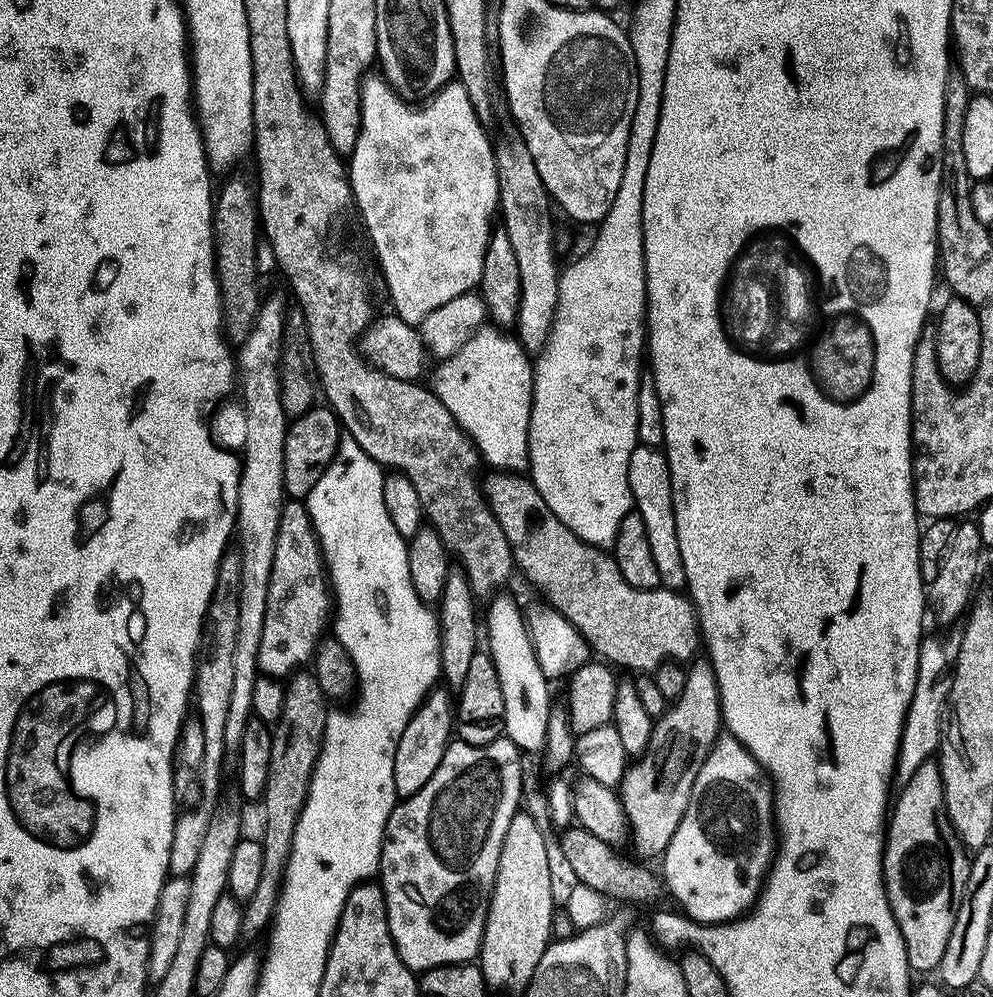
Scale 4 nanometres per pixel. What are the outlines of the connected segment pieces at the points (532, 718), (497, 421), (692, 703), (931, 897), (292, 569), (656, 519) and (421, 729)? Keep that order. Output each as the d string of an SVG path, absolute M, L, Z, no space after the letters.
M508 594L497 595L491 601L488 624L486 620L486 648L498 666L498 674L502 678L502 694L506 697L504 731L507 739L519 746L521 753L540 754L548 744L548 727L554 707L553 685L538 662L536 644L532 640L526 612L524 616L519 602L504 595Z
M484 325L454 359L447 360L440 366L432 388L439 400L459 422L460 428L471 437L487 465L490 463L493 469L499 471L522 474L530 466L529 428L533 414L535 365L520 341L507 336L509 335L505 331L493 325Z
M704 658L697 659L687 673L685 692L661 720L659 717L655 721L648 751L629 767L618 789L634 833L636 850L648 862L652 862L650 860L655 856L656 859L663 857L670 842L674 842L674 834L678 834L678 826L682 826L686 810L690 810L694 803L700 772L702 776L708 757L717 751L721 743L720 732L725 731L720 687L711 663Z
M929 762L923 764L911 780L903 785L904 793L900 796L900 801L895 801L894 807L890 812L890 823L886 828L886 843L884 845L884 889L888 891L888 905L892 908L894 918L898 922L898 930L902 930L902 938L906 942L906 954L908 955L908 964L913 973L920 972L935 973L940 967L942 958L946 955L946 946L950 946L950 934L954 934L954 922L958 922L958 910L962 906L962 898L966 894L966 882L970 882L970 866L972 861L969 853L966 851L959 834L954 830L954 826L948 817L948 807L944 805L944 783L940 773L939 763Z
M285 503L280 536L277 538L274 580L269 594L259 671L265 677L284 682L315 661L316 648L329 631L330 613L334 608L330 584L326 579L324 550L320 547L320 535L308 514L307 503Z
M639 445L630 460L630 488L636 510L646 523L650 550L658 564L658 574L663 587L670 592L684 592L688 587L686 562L682 562L682 550L678 543L677 516L673 504L673 476L667 455L659 449Z
M433 691L432 695L424 701L399 742L394 768L395 790L399 799L413 797L422 790L423 786L426 786L427 782L430 782L441 766L442 758L445 757L445 752L452 742L456 721L454 702L453 699L451 702L447 691L444 691L445 693L440 691Z

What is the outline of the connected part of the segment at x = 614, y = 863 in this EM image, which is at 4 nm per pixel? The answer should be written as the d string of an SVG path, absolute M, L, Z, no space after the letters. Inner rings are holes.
M574 826L567 829L560 839L566 860L572 866L581 884L600 893L606 897L607 901L658 904L664 898L667 899L667 885L659 873L654 874L644 864L638 866L630 862L623 863L617 856L619 853L612 846L602 842L600 838L596 838L585 828Z

